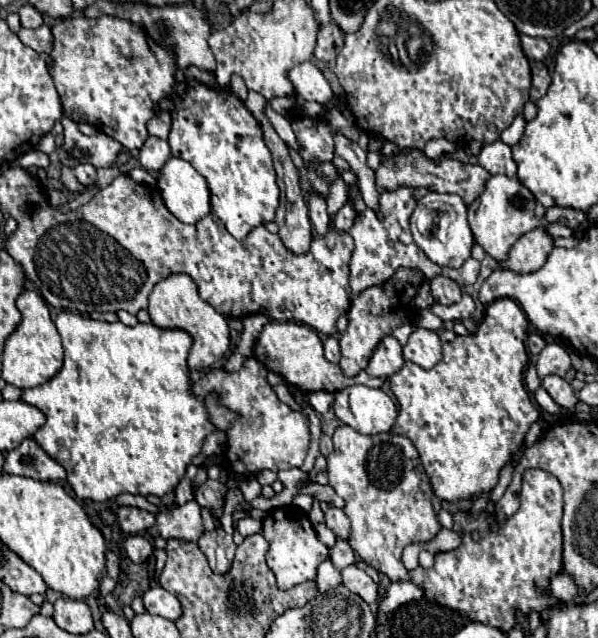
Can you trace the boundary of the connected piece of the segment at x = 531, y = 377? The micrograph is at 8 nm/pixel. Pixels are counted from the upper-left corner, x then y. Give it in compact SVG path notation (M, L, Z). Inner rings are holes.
M529 362L527 368L525 368L525 386L527 386L527 390L533 394L533 392L539 388L539 384L541 384L541 380L539 380L539 376L537 376L537 372L535 372L535 364Z

